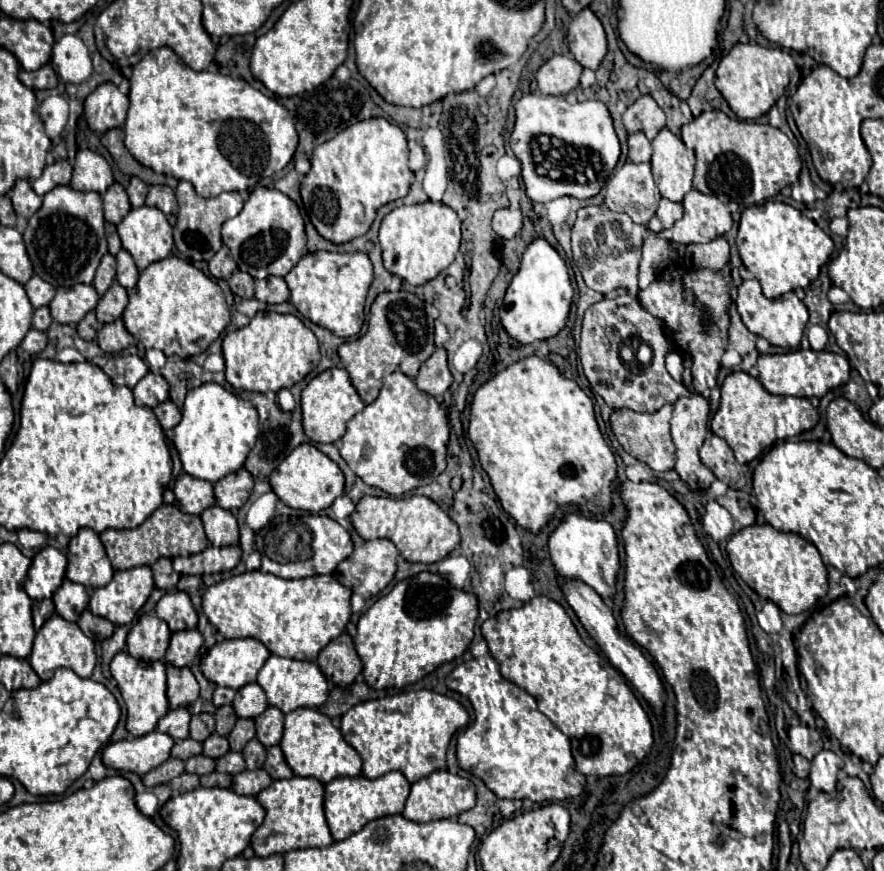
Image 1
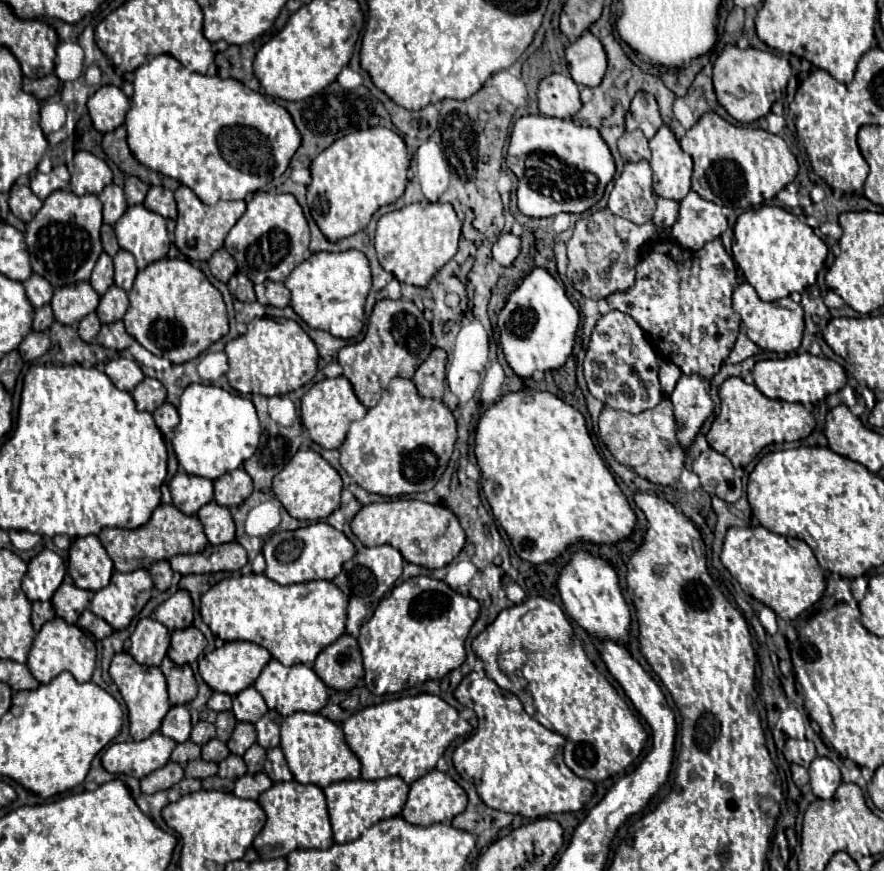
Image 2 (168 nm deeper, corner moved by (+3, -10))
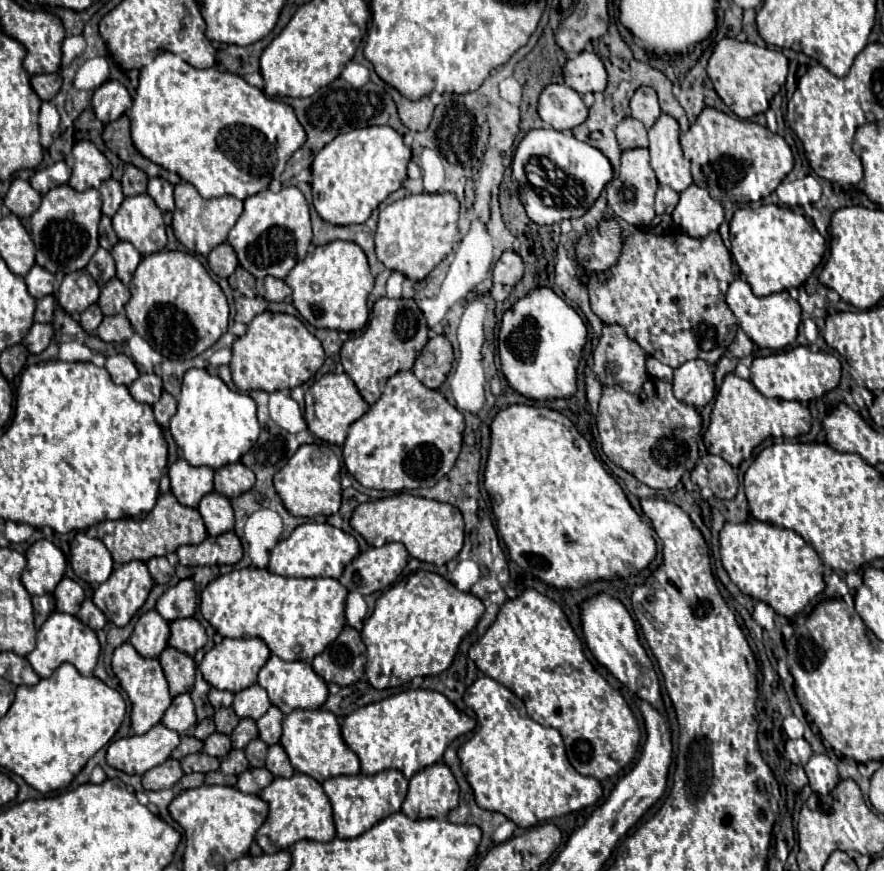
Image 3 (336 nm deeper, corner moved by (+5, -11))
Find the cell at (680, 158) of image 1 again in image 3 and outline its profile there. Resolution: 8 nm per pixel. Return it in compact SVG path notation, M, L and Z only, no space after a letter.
M660 115L654 127L648 131L650 139L650 165L658 177L658 183L672 187L676 193L682 193L692 185L690 161L682 155L678 143L678 121L670 115Z

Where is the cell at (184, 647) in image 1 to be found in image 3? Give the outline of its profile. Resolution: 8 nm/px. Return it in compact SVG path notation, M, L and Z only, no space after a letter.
M176 619L170 623L170 647L194 657L206 645L206 631L196 619Z

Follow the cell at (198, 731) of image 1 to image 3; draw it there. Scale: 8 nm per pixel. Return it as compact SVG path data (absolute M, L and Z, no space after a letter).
M204 719L204 721L200 721L200 723L196 725L194 737L200 739L200 741L204 741L204 739L210 737L214 731L216 731L216 729L214 729L214 721L212 721L212 719Z

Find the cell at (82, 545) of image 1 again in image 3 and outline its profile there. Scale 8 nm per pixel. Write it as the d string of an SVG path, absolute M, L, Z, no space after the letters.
M76 533L70 543L70 565L82 581L100 585L110 577L114 561L100 539L88 537L86 533Z

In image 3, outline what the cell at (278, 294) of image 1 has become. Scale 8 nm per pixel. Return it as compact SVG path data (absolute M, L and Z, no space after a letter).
M265 277L264 279L257 279L256 290L258 295L266 299L266 301L284 301L286 297L292 295L292 289L274 277Z

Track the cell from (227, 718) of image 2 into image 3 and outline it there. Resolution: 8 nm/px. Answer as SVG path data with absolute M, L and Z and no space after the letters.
M222 707L222 709L216 709L214 713L214 723L216 723L216 731L218 733L224 733L224 735L230 735L234 731L234 727L238 725L240 717L228 707Z

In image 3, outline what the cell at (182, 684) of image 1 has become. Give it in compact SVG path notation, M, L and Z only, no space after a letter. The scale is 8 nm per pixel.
M166 647L162 651L162 655L158 657L158 661L164 669L172 697L188 693L194 687L196 665L194 665L194 659L190 655L184 655L184 653L176 651L174 647Z

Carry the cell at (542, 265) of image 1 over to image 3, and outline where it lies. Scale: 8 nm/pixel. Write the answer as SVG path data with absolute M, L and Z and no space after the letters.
M538 285L518 299L502 317L498 333L498 353L502 373L520 395L544 401L550 397L570 397L576 391L576 367L586 343L582 317L550 287Z

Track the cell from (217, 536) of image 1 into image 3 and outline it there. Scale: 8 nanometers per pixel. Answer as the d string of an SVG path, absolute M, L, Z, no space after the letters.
M216 491L202 497L202 501L198 503L198 511L204 519L208 535L214 537L214 535L222 535L226 531L232 531L234 513L232 513L230 501L226 497L218 495Z

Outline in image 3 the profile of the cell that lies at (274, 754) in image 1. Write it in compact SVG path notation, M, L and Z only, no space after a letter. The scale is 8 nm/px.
M272 745L268 749L268 759L266 759L266 769L274 775L274 777L290 777L294 773L286 751L282 749L282 745Z

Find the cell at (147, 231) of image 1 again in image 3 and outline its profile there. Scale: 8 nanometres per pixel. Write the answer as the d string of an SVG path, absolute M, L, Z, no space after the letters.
M148 195L126 197L118 213L112 217L112 225L118 239L132 243L142 257L158 253L166 247L162 211Z

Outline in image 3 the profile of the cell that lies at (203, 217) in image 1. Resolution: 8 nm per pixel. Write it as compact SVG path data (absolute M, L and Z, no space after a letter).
M186 181L174 187L174 199L176 199L174 221L172 221L174 235L188 251L198 255L208 255L214 247L224 243L228 231L234 227L234 223L242 215L242 201L238 201L236 197L226 195L218 199L202 199L196 187Z

